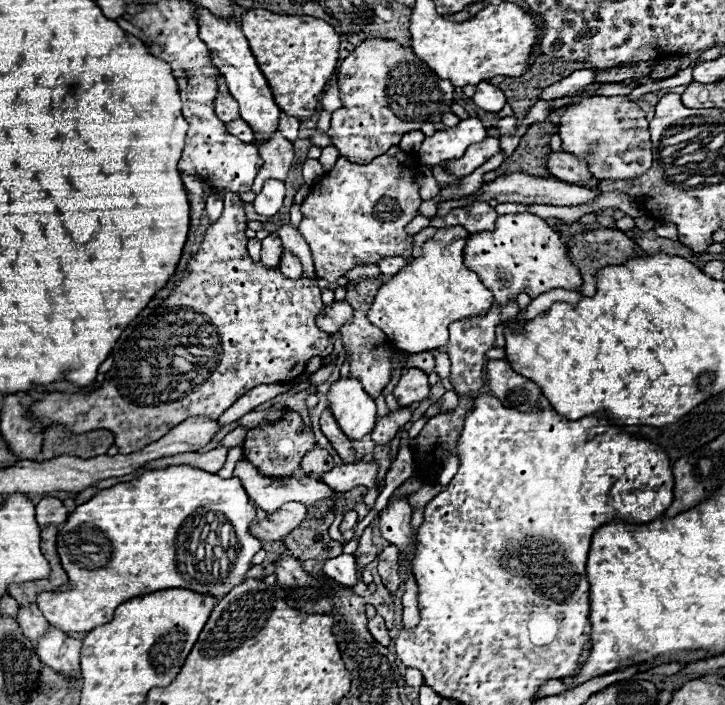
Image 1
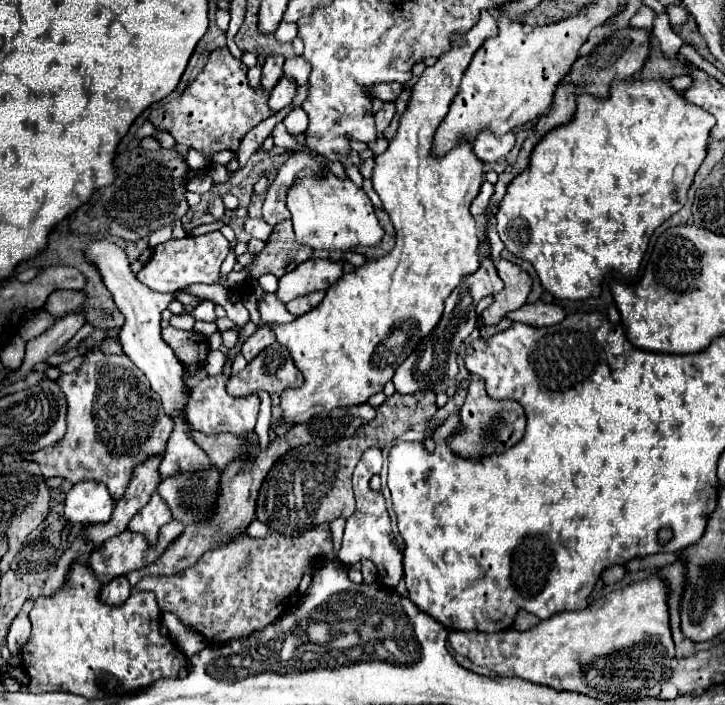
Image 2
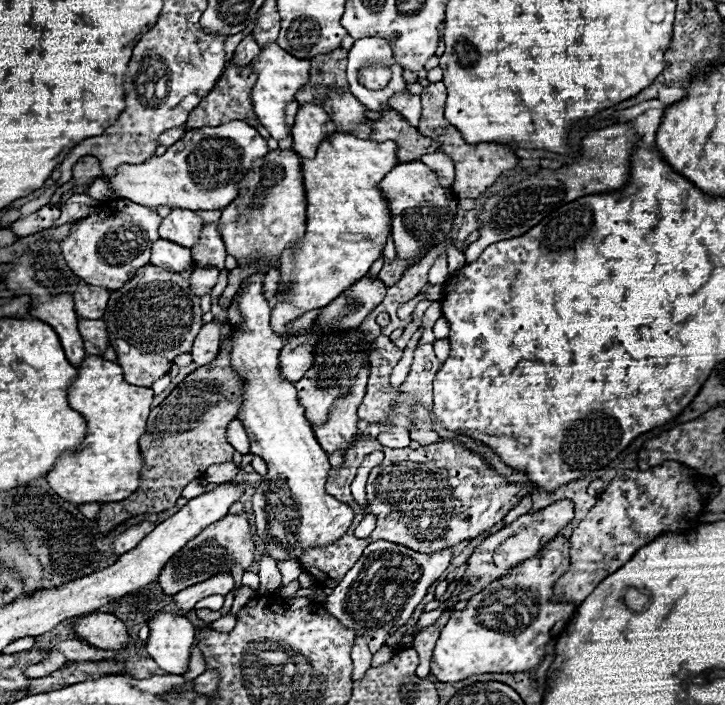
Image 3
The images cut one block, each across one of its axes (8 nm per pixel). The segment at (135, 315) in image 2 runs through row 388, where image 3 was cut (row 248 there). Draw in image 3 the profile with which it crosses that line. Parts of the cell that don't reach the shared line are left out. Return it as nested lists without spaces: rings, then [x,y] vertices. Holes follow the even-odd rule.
[[[158,240],[152,246],[152,258],[150,264],[160,266],[168,272],[186,272],[186,270],[194,270],[194,260],[190,254],[190,248],[184,248],[180,244],[168,242],[168,240]]]

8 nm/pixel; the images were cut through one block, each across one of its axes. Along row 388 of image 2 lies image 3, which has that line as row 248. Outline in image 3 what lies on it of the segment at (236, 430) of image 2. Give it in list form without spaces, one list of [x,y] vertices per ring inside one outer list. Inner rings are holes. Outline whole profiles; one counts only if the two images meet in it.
[[[202,222],[200,240],[192,246],[192,256],[200,268],[218,268],[220,272],[224,270],[226,246],[218,232],[218,222]]]

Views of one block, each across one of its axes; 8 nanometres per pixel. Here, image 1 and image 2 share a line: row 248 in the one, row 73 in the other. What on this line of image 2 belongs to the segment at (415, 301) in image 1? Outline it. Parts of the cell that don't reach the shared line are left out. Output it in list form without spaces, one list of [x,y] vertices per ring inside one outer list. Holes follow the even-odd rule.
[[[484,12],[466,34],[452,34],[452,48],[436,60],[434,66],[426,68],[418,82],[410,88],[410,100],[400,116],[400,126],[396,136],[390,140],[386,152],[374,156],[374,190],[378,192],[386,214],[390,216],[396,230],[394,248],[380,258],[366,258],[364,266],[358,266],[354,272],[344,274],[336,284],[332,284],[324,296],[324,300],[296,318],[290,324],[282,324],[282,328],[270,326],[276,340],[284,344],[294,358],[296,368],[304,376],[304,384],[300,388],[286,388],[280,398],[280,408],[284,410],[282,422],[304,422],[314,414],[330,412],[338,406],[356,406],[364,404],[372,394],[382,392],[384,384],[394,376],[396,368],[408,358],[408,352],[416,348],[416,344],[428,336],[442,318],[444,300],[450,292],[460,284],[466,274],[476,272],[480,264],[478,256],[478,236],[476,222],[470,214],[470,204],[480,192],[484,182],[484,162],[474,154],[472,144],[468,140],[460,140],[456,148],[446,152],[444,156],[432,154],[432,142],[436,128],[448,114],[448,106],[458,92],[458,84],[474,56],[474,52],[490,38],[496,36],[496,20],[490,12]]]

